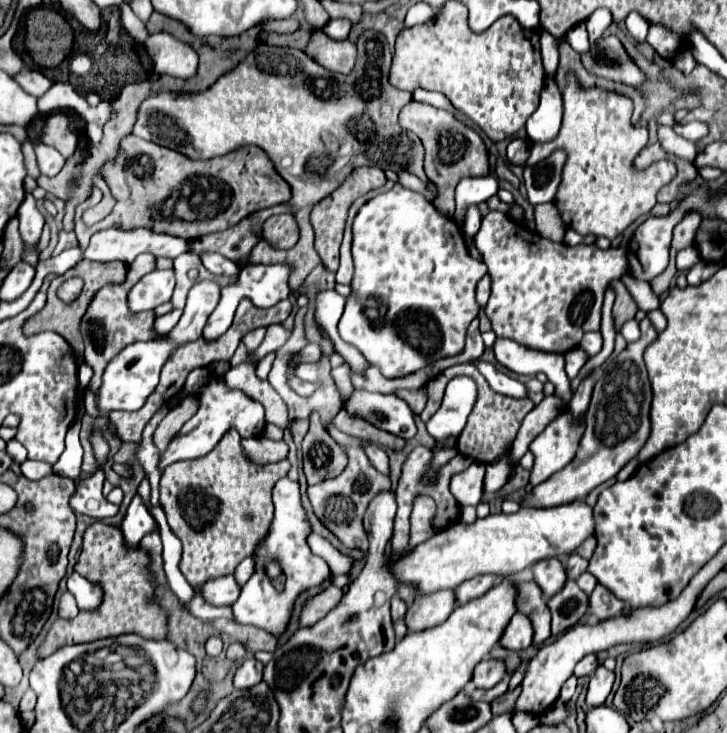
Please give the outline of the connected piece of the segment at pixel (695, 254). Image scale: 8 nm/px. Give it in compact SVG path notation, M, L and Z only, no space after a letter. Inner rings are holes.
M691 245L678 252L676 256L676 267L680 272L687 271L700 260L701 257L696 246Z

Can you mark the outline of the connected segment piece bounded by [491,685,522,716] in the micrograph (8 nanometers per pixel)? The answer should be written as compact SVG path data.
M519 685L513 690L508 690L507 694L495 698L495 700L491 702L491 706L493 706L493 714L497 716L497 714L503 714L503 712L509 712L511 708L515 708L515 700L519 697L521 690L522 687Z

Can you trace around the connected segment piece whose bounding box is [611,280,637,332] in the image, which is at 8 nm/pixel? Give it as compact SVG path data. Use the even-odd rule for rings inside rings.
M614 280L611 286L615 292L615 304L613 304L613 322L617 332L621 330L621 324L625 324L627 320L631 320L637 312L637 304L629 292L625 292L624 284L621 280Z

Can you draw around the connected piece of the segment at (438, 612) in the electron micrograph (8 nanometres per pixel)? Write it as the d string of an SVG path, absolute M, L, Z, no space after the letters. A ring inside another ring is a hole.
M441 590L427 596L419 596L409 604L407 610L407 628L411 632L425 630L429 626L435 626L443 618L447 618L455 608L455 592L453 590Z

